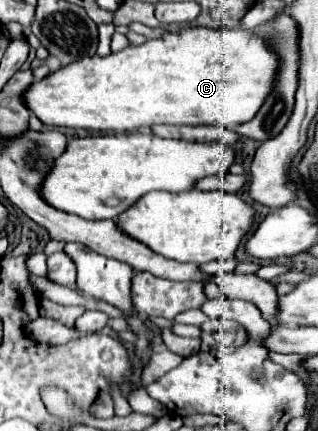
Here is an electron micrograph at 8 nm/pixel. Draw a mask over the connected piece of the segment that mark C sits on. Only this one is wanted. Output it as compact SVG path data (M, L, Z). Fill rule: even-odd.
M187 28L179 34L165 34L141 46L127 46L109 56L79 58L79 62L61 66L43 80L33 82L23 96L23 104L45 124L53 128L83 128L97 132L137 132L141 126L155 124L202 124L235 130L237 124L251 120L265 102L277 60L265 42L247 30L211 30Z

